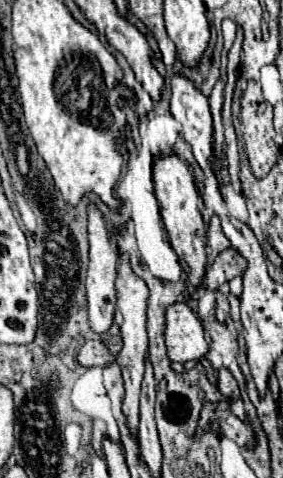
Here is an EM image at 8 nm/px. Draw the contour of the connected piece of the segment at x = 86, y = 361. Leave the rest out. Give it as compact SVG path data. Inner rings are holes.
M86 341L76 359L84 367L92 367L92 365L108 367L116 361L116 357L108 351L108 347L102 341Z

